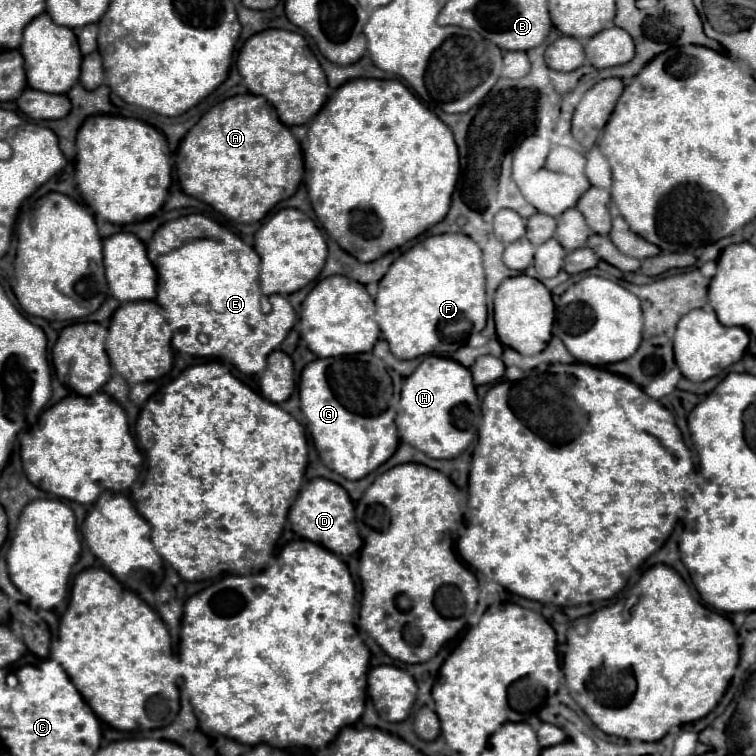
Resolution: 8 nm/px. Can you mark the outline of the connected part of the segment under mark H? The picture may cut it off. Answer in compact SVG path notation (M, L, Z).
M427 356L411 376L405 378L395 418L399 438L429 458L449 460L459 456L475 438L481 408L469 368L443 356Z

